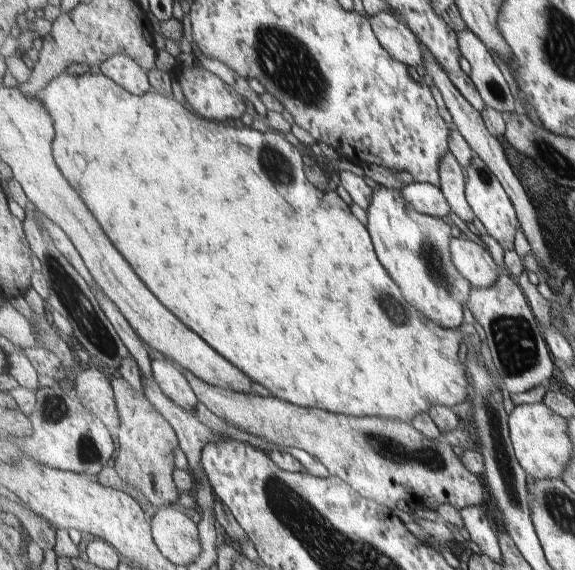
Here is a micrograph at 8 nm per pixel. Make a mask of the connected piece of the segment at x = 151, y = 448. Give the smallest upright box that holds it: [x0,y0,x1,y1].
[113,378,181,506]

